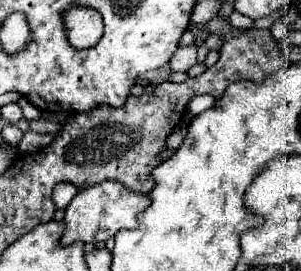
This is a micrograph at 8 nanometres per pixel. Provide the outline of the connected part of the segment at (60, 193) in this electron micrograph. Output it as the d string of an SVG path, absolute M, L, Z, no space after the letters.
M59 183L55 189L53 189L53 203L57 209L65 209L69 205L69 201L77 195L77 187L73 187L71 183Z

